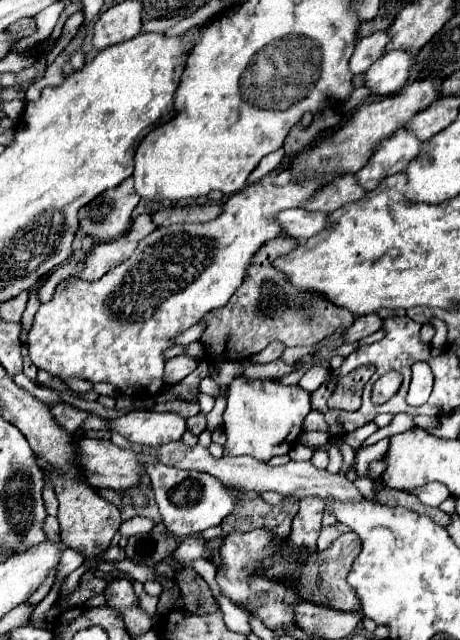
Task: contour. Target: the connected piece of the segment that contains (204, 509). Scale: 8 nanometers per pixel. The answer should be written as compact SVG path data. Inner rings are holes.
M112 434L112 444L120 446L120 448L130 448L138 454L140 464L144 466L146 474L150 476L150 488L156 496L164 526L176 538L188 538L188 536L194 536L210 526L218 526L232 512L236 494L242 494L240 490L232 490L232 488L220 484L210 474L200 474L194 470L180 470L180 468L160 464L160 462L156 462L152 448L148 448L144 444L130 442L130 440L122 438L120 434Z

